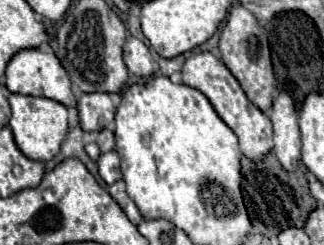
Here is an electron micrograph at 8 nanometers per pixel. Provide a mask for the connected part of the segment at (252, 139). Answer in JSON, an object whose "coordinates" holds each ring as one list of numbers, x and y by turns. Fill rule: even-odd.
{"coordinates":[[210,51,192,55,186,59,184,69,182,69,182,77,184,77,184,85,194,87,198,91,202,91,208,101,212,103,214,111,218,113,218,117,236,133,236,137,240,139,240,151,252,159,252,161,260,161,264,159,266,153,272,151,272,123,270,119,248,101,248,97,244,95,242,87,238,85,238,81,234,79,234,75,228,71,228,67,216,59]]}

